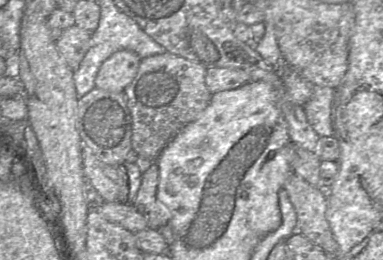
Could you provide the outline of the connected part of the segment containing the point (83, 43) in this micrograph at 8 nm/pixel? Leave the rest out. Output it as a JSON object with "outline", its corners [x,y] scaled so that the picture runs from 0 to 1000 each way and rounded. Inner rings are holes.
{"outline":[[[198,92],[162,119],[146,154],[146,177],[178,254],[193,277],[206,258],[235,177],[238,123]]]}

